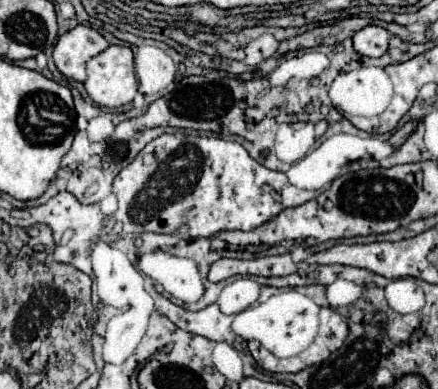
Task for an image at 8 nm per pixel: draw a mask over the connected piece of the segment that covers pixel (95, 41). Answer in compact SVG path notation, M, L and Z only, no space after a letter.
M78 25L72 31L64 33L52 53L56 69L70 79L86 79L86 61L96 57L108 47L108 41L94 29Z

